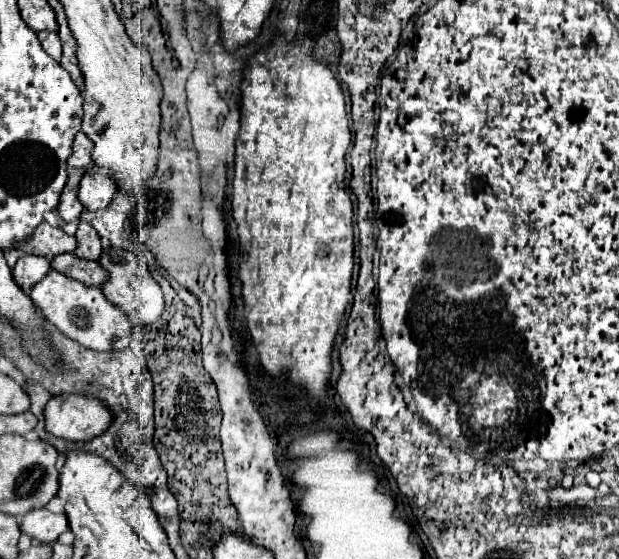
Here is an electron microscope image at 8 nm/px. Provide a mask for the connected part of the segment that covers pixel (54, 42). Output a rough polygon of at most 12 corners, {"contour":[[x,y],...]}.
{"contour":[[38,32],[46,54],[56,62],[62,58],[62,44],[56,32]]}

